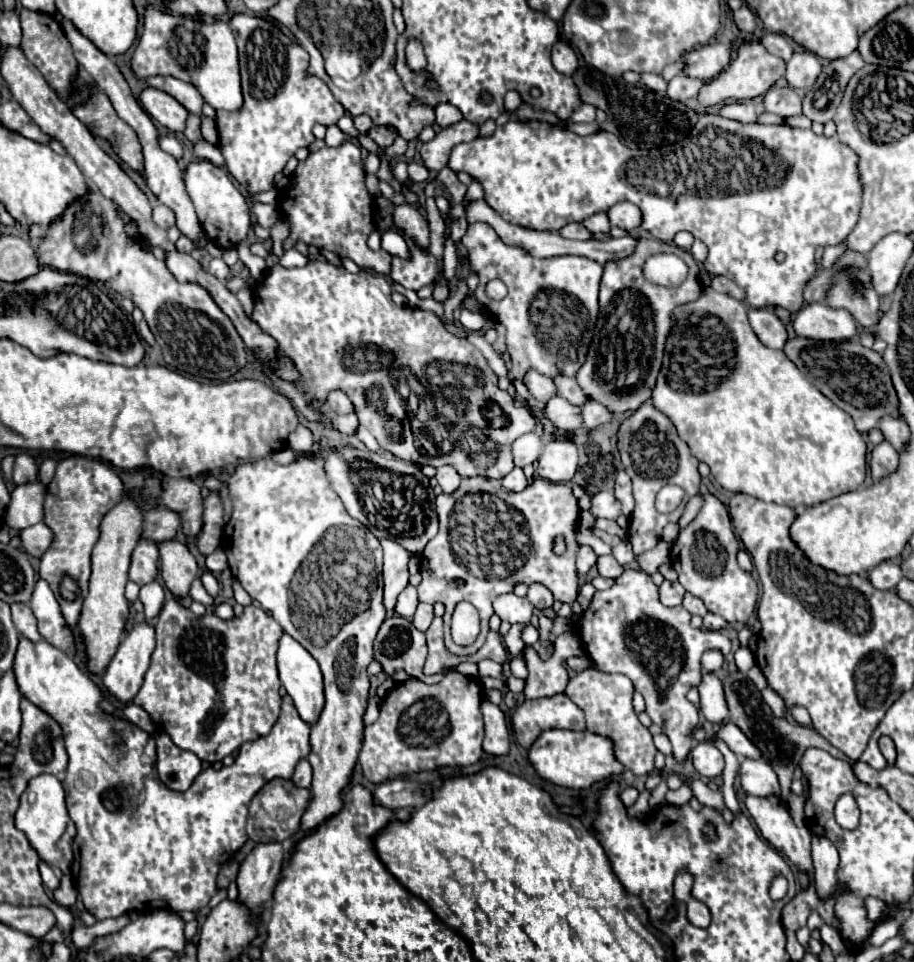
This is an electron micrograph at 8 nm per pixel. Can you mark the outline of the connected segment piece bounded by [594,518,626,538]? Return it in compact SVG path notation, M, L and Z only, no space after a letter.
M598 518L596 522L594 522L594 526L596 528L600 528L600 530L604 530L604 532L610 532L610 534L618 534L618 536L622 536L622 538L626 538L626 530L622 530L614 520L606 520L606 518Z

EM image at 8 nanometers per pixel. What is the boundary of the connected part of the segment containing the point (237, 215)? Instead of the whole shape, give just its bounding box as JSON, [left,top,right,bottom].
[184,160,252,248]

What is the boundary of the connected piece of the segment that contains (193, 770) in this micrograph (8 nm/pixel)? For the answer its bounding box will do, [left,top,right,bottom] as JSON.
[154,732,202,792]

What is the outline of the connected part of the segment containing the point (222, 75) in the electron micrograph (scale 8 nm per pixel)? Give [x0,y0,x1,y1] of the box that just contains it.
[132,6,242,110]

